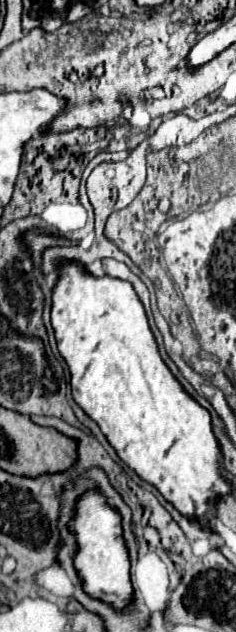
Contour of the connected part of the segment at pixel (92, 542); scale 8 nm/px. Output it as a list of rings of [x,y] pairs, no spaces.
[[[99,488],[85,490],[75,502],[75,516],[69,520],[69,532],[75,536],[77,552],[73,566],[81,580],[83,592],[95,600],[111,604],[121,612],[133,600],[133,588],[129,578],[129,552],[123,538],[121,514],[107,502]]]

